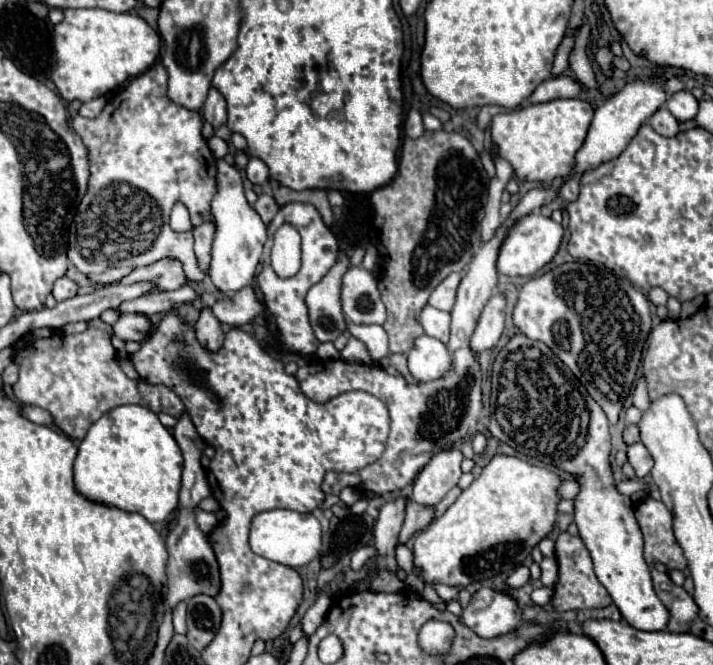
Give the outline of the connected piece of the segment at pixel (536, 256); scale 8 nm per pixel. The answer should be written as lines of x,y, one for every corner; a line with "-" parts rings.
530,213
526,217
522,217
520,221
516,221
512,225
512,229
508,231
502,247
500,247
500,255
498,255
498,271
502,275
508,277
532,277
536,271
540,271
544,265
548,265
554,255
558,253
558,247
562,243
562,235
564,229
560,223
554,223
550,217
544,215
536,215

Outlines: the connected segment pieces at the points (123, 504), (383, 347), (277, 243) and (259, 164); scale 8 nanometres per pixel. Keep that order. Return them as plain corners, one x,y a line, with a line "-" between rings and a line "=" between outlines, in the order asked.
120,405
104,413
82,439
74,461
74,483
92,501
136,511
158,523
178,507
182,451
156,413
140,405
=
348,321
348,331
366,345
374,361
388,355
388,335
380,325
354,325
=
274,235
270,265
278,277
294,277
300,269
300,239
298,235
=
252,157
250,163
248,163
248,167
246,167
246,175
248,175
248,179
254,185
262,185
262,183
268,181
268,167
266,167
266,163
262,159

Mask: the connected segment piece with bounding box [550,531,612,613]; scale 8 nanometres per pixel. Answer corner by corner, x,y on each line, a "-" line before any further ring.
560,533
556,539
556,561
558,561
558,581
554,585
554,595
552,595
552,609
558,613
570,611
570,609
596,609
596,607
608,607
612,603
608,591
604,585
596,579
592,559
588,549
584,547
580,537
574,537
570,533

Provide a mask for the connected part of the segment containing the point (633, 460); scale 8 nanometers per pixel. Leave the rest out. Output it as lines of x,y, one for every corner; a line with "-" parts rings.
634,443
628,447
628,461
634,467
638,479
646,479
650,469
654,467
654,459
650,457
648,449
642,443

